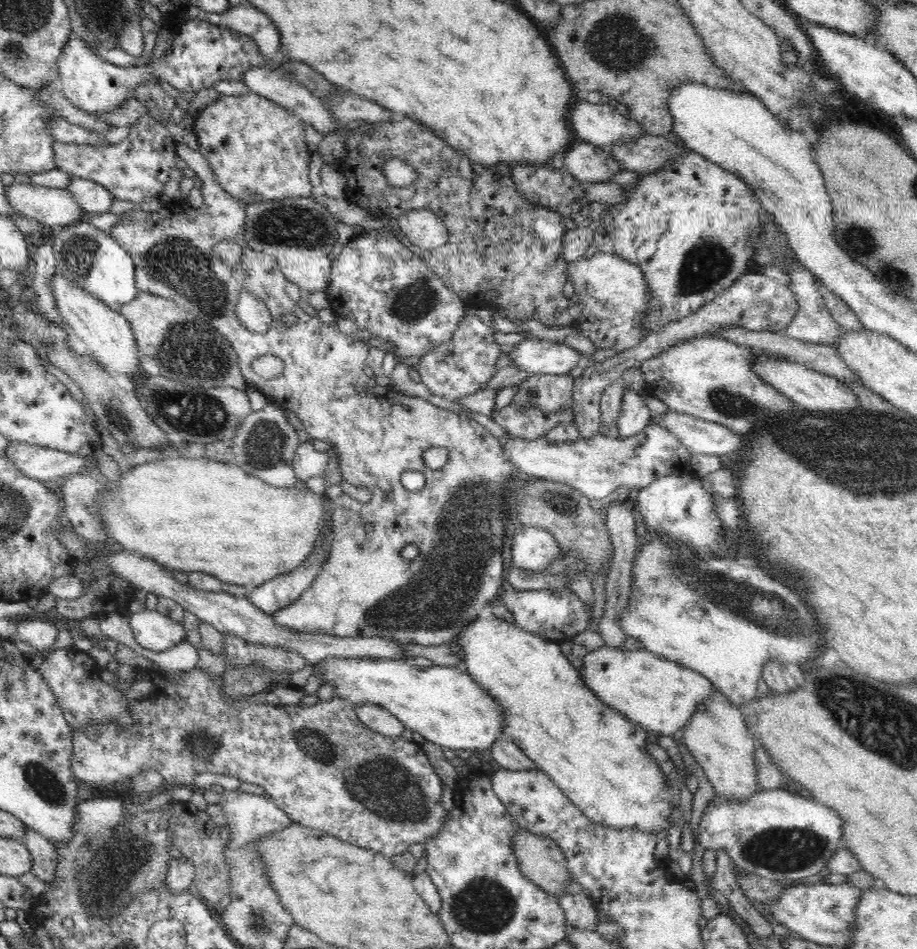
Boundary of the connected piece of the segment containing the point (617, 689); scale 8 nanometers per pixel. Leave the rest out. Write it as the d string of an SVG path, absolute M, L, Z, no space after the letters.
M606 644L583 656L579 673L591 692L612 711L618 711L626 720L649 732L666 736L678 735L698 706L702 706L716 689L695 670L658 658L649 650L624 650Z

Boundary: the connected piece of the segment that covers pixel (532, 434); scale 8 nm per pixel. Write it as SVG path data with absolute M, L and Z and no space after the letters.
M509 404L500 412L494 412L491 419L506 429L510 435L534 440L543 437L548 428L554 428L558 423L574 421L574 411L570 406L566 406L561 412L544 415L540 409L534 407L520 409Z

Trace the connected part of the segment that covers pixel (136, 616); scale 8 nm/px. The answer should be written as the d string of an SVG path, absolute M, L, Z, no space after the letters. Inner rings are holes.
M156 609L132 613L129 618L136 642L153 652L164 652L172 645L186 640L182 622L174 622L172 618L160 614Z

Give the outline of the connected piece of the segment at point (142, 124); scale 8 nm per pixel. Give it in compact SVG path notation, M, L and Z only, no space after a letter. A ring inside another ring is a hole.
M149 112L129 128L128 136L118 144L94 146L54 141L55 168L71 176L97 182L118 200L141 203L144 199L162 196L163 186L170 179L170 169L176 166L176 142L166 125L150 116Z

